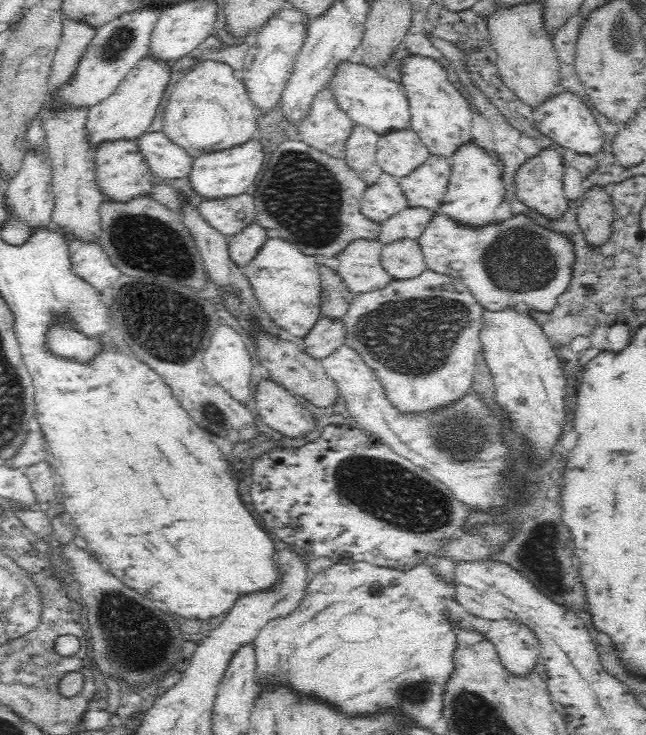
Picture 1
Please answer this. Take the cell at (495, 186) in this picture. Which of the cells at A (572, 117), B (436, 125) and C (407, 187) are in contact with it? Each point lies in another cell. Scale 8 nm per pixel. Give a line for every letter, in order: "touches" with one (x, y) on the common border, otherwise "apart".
A: apart
B: touches (458, 148)
C: touches (445, 183)

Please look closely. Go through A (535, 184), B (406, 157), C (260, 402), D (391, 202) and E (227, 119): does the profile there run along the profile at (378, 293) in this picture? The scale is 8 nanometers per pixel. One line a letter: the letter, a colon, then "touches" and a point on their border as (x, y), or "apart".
A: apart
B: apart
C: apart
D: apart
E: apart

